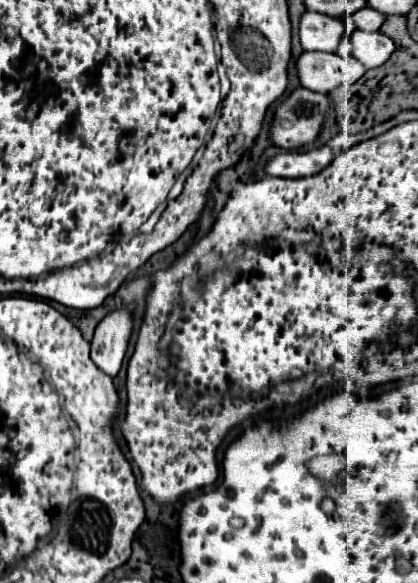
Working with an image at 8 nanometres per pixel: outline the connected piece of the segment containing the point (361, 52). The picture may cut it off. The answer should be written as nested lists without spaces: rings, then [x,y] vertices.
[[[363,32],[363,36],[361,34],[345,36],[337,54],[343,54],[345,44],[351,44],[351,54],[357,60],[361,60],[361,64],[365,64],[365,68],[377,68],[377,66],[385,64],[387,58],[395,50],[393,40],[381,32]]]

